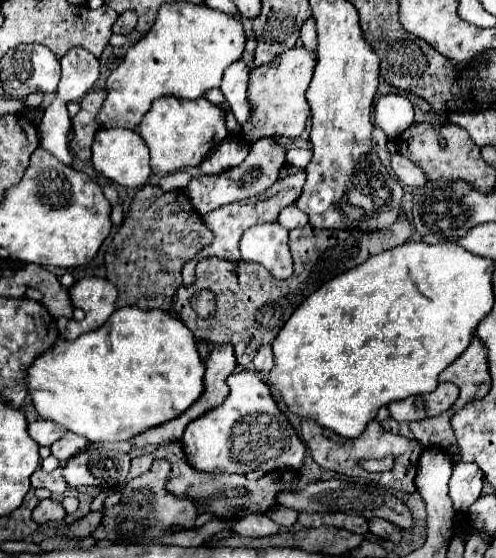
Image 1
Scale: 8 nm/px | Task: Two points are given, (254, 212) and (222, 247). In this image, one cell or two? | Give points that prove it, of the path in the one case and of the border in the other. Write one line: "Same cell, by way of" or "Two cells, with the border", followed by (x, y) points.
Same cell, by way of (234, 229)

